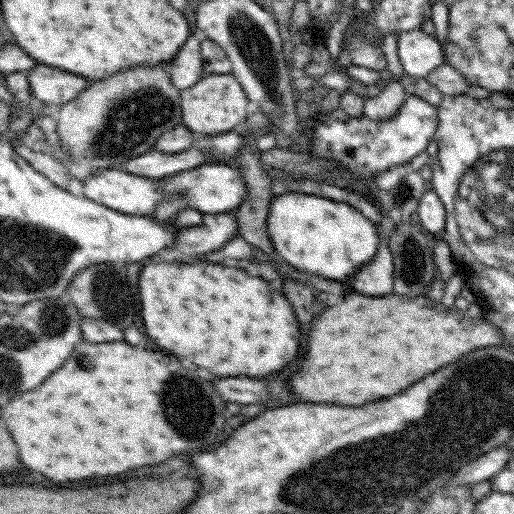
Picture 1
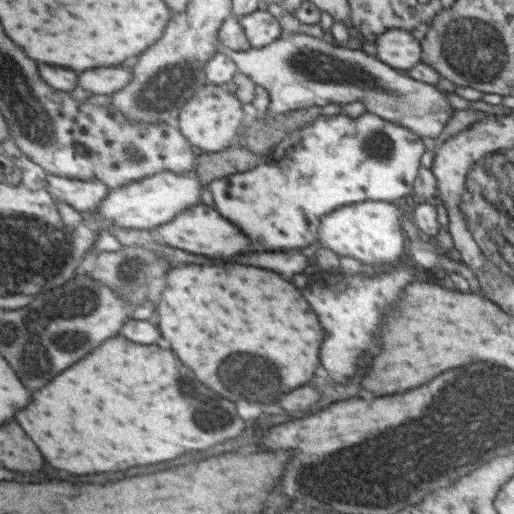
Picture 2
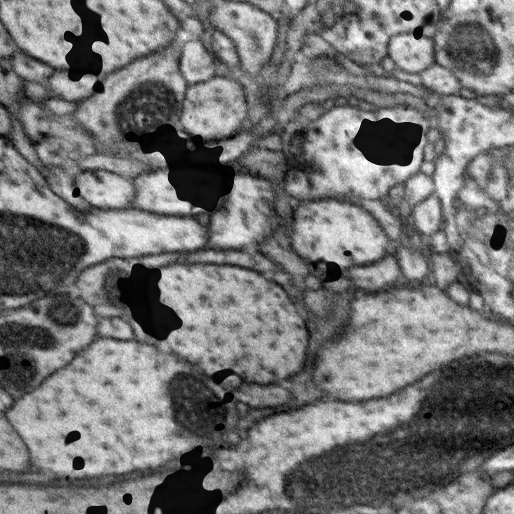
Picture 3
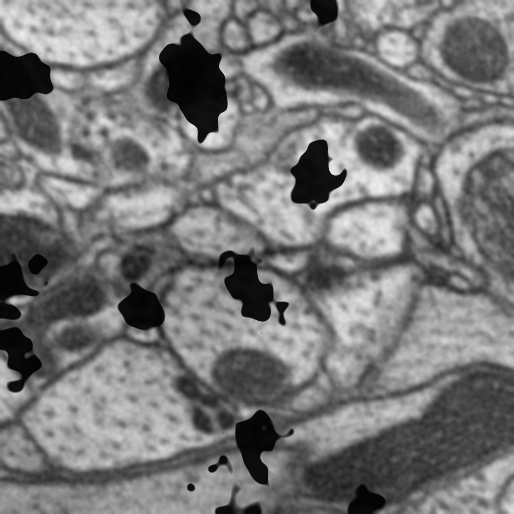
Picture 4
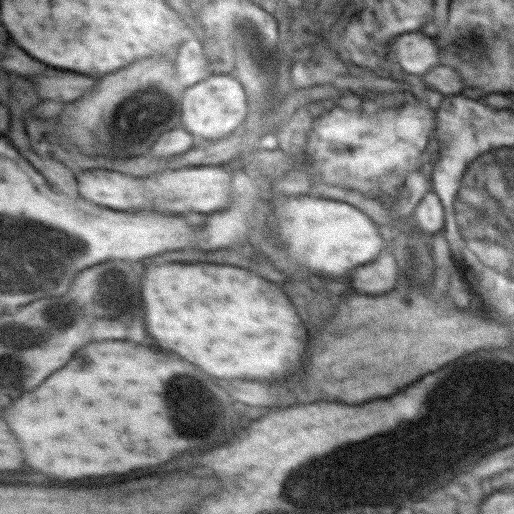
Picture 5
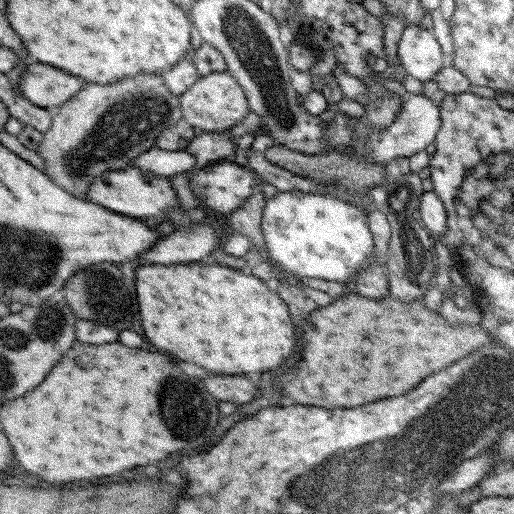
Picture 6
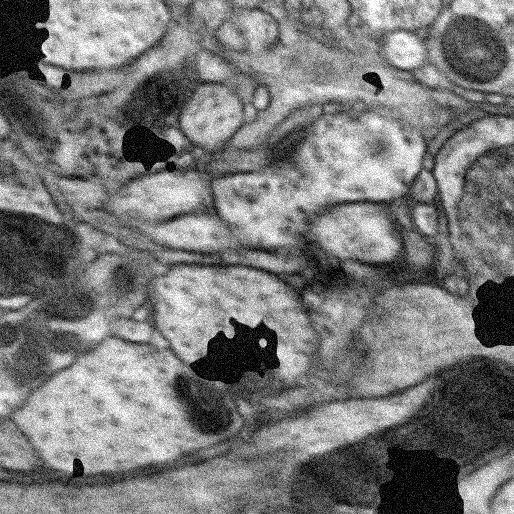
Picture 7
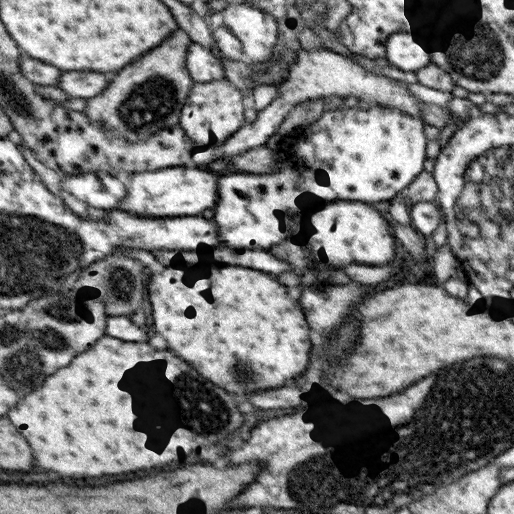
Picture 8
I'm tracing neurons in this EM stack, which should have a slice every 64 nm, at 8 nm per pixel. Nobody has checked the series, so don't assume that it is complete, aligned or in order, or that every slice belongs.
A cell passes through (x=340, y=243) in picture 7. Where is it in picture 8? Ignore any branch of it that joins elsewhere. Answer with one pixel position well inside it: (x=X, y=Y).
(x=341, y=233)

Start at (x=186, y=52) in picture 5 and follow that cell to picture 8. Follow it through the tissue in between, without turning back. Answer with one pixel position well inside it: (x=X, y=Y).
(x=205, y=67)

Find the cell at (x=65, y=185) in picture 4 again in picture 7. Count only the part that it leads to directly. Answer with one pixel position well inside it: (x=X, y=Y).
(x=94, y=193)

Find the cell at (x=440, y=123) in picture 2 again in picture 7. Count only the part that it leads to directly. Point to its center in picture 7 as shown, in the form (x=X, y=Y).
(x=308, y=73)

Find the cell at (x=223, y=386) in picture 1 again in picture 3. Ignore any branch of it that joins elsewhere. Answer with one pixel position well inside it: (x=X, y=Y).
(x=255, y=396)

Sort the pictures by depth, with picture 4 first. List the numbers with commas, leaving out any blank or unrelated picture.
4, 2, 7, 8, 3, 5, 1, 6

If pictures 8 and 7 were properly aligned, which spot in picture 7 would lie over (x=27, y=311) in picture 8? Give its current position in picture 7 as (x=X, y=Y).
(x=27, y=311)

